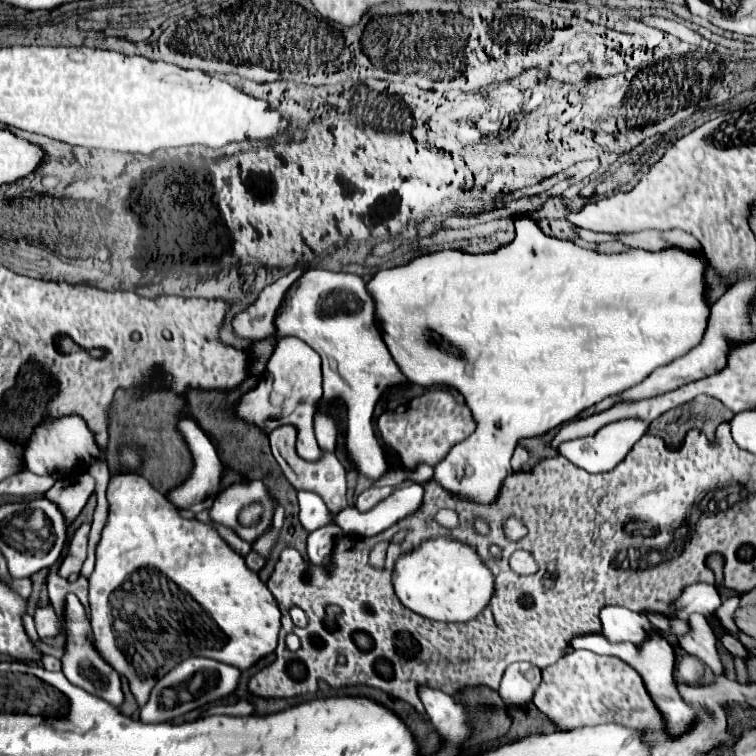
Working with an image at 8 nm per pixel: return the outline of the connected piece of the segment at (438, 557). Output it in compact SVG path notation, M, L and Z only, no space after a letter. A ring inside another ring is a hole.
M449 536L423 540L417 548L401 554L393 568L393 590L399 602L439 622L469 622L477 618L493 598L493 572L483 564L477 550Z

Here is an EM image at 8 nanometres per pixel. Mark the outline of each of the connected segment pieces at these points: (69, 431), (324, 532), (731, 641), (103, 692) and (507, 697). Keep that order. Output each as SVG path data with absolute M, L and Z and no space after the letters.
M77 415L44 422L34 429L33 436L25 446L25 462L29 472L49 474L55 480L59 480L65 470L73 468L77 460L83 460L83 468L89 468L95 462L106 462L105 452L95 444L93 434L87 430L85 421Z
M333 522L315 530L315 532L311 532L309 538L307 538L307 554L309 554L311 564L327 566L329 558L333 556L335 538L341 536L341 534L343 534L343 530Z
M723 634L723 636L721 636L721 644L723 644L733 656L739 656L739 658L747 658L747 656L749 656L749 652L743 648L743 644L741 644L737 638L733 638L733 636Z
M69 592L65 596L63 624L65 624L65 652L61 658L61 670L67 676L67 680L77 684L79 688L85 688L87 692L93 692L95 696L101 696L103 700L107 700L109 704L119 708L125 702L125 696L121 690L121 676L111 668L111 664L95 648L91 620L87 616L85 606L81 604L81 600L73 592Z
M527 662L511 664L503 674L499 694L503 696L507 708L525 706L531 702L539 682L541 682L541 670L537 666Z

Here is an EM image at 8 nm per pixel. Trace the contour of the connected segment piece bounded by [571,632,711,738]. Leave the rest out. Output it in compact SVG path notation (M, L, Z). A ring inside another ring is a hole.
M597 632L597 634L585 634L585 636L575 636L571 640L571 648L573 650L591 650L595 654L605 654L605 656L615 656L615 658L627 662L629 666L637 668L637 672L643 678L643 684L645 684L651 700L655 702L657 710L663 714L665 734L671 736L671 738L679 738L685 732L691 732L693 724L699 720L699 712L711 714L707 708L695 708L695 706L687 704L683 700L683 696L679 694L677 682L673 678L673 668L675 668L673 646L661 634L657 634L657 632L651 632L649 638L645 642L641 642L641 644L631 644L631 642L619 642L617 644L617 642L609 642L601 632Z

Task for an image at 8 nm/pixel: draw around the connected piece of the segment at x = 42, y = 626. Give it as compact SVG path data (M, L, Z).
M47 602L43 608L37 608L33 614L39 638L53 638L61 634L61 622L57 618L57 612L51 602Z

